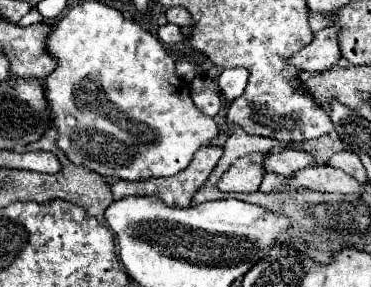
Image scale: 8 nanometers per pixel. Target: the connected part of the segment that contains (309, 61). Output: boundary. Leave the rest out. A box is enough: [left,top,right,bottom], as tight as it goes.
[288,26,340,72]

